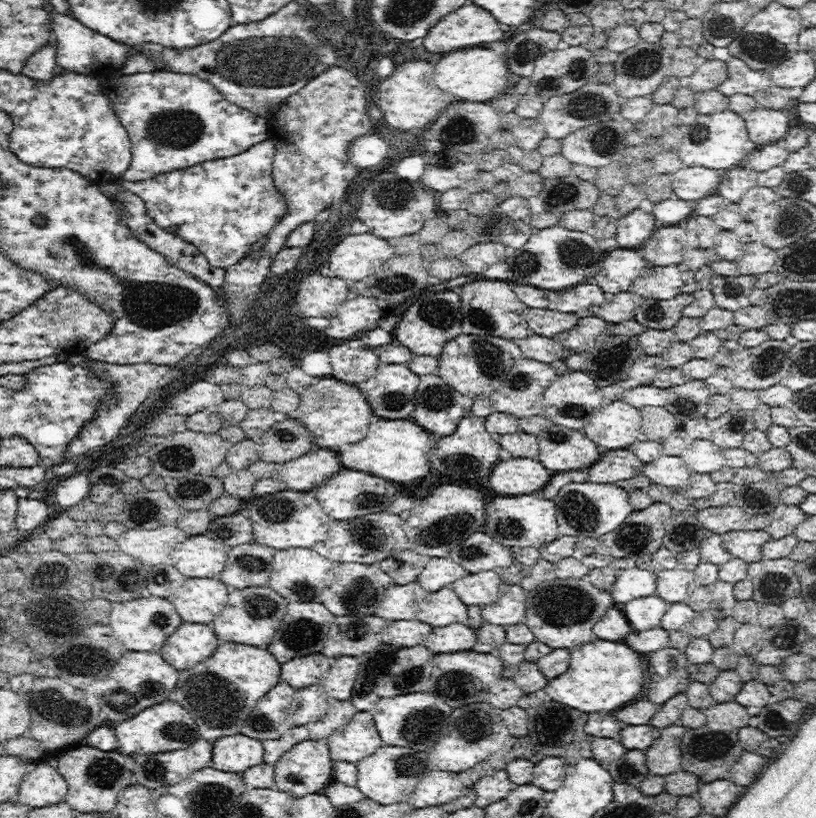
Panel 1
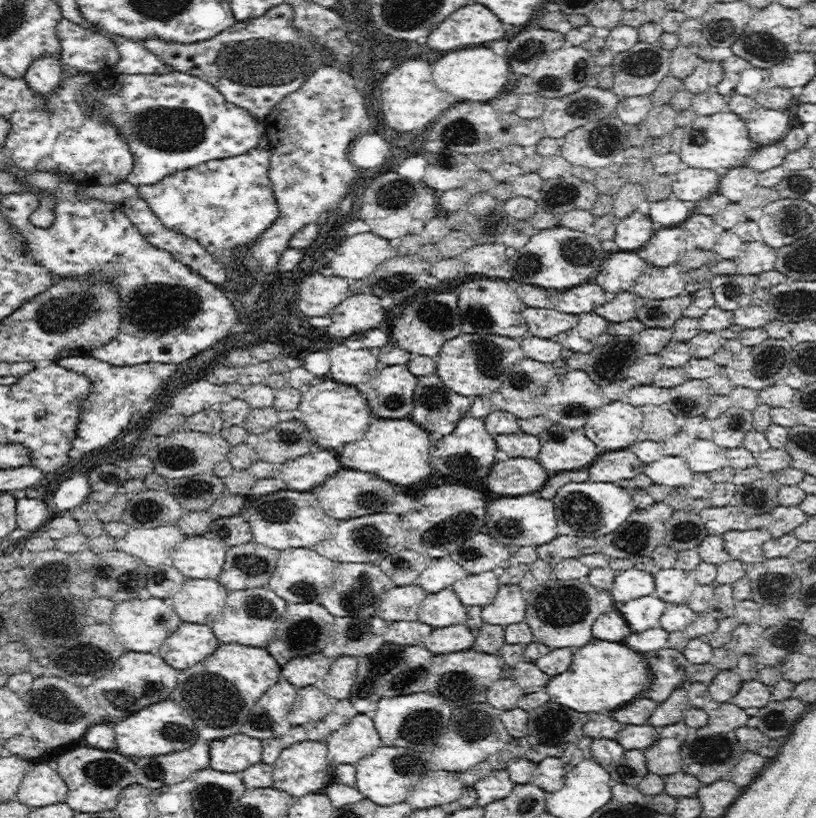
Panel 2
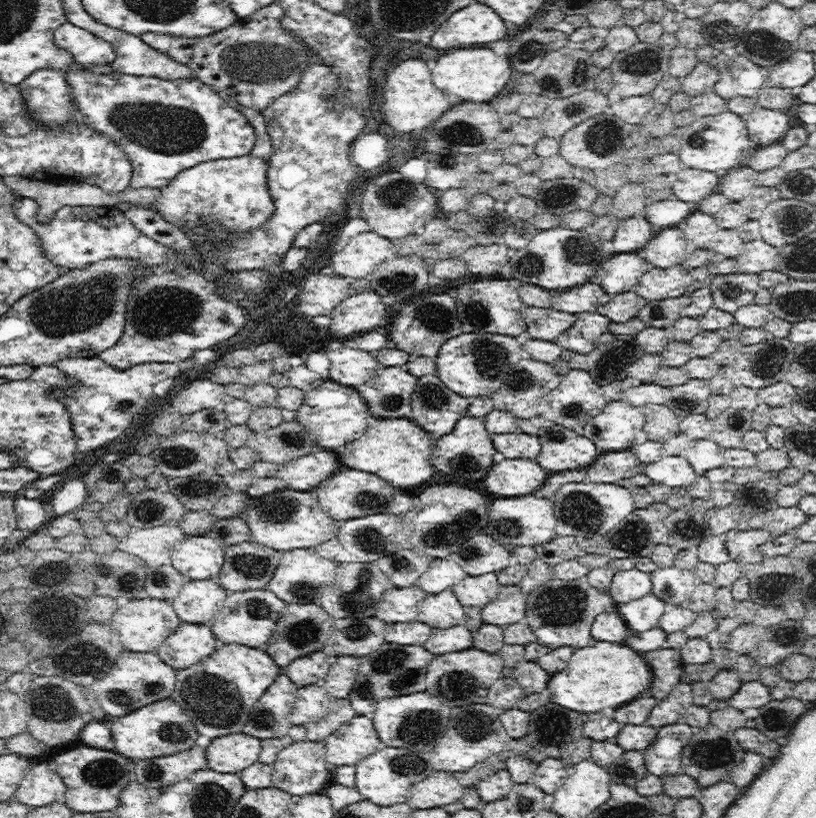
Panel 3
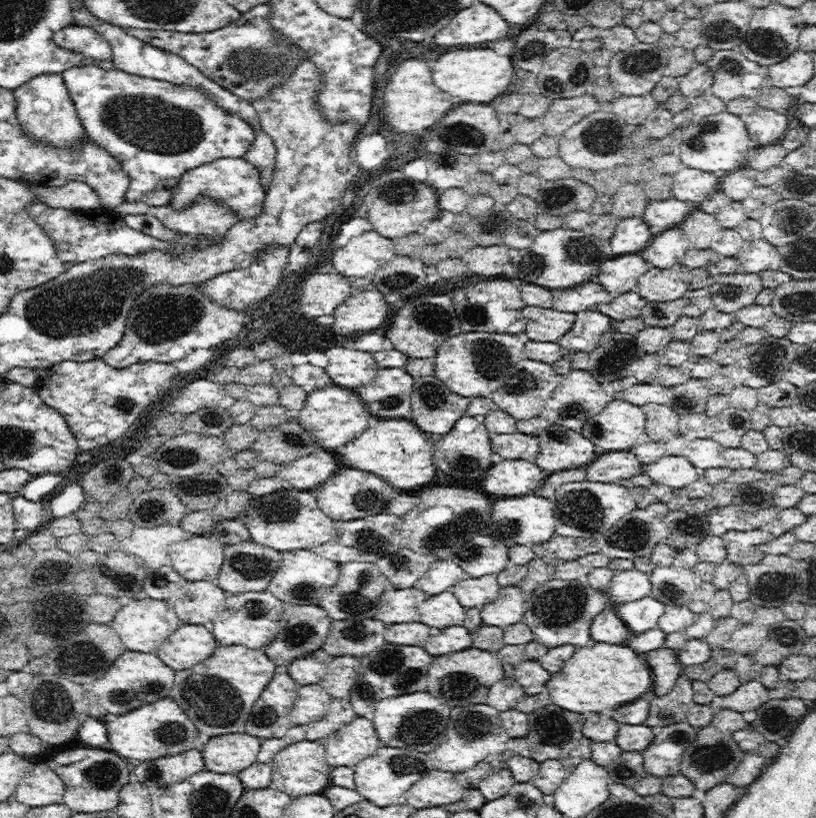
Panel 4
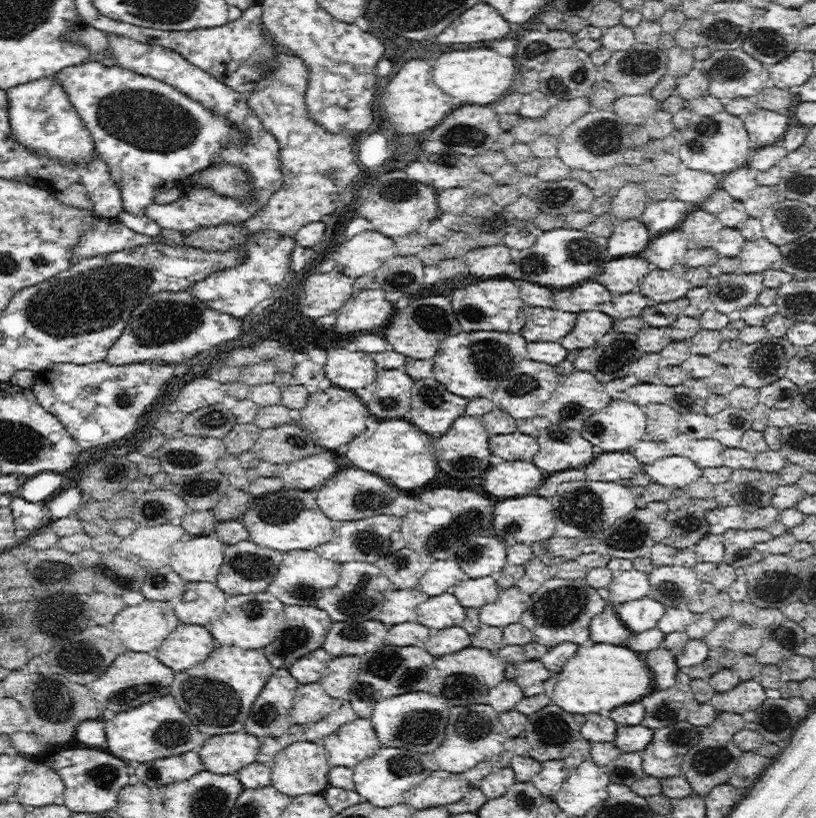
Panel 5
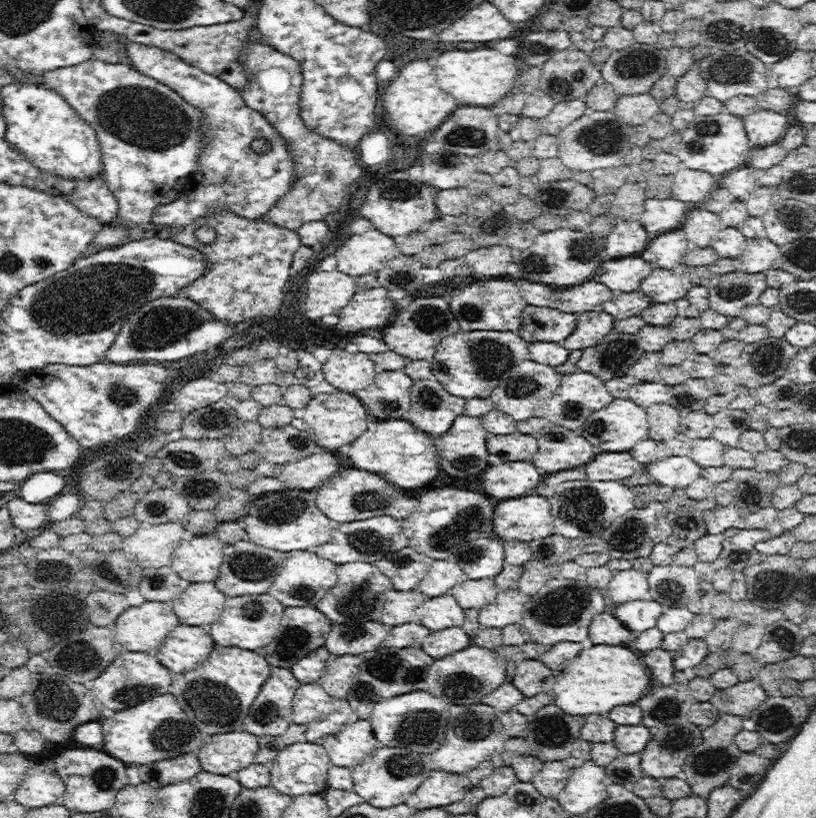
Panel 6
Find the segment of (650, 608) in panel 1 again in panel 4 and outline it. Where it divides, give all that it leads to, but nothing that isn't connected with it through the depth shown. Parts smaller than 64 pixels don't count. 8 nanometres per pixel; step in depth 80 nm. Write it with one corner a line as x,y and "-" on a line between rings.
646,596
633,602
626,602
614,606
618,617
626,623
631,633
641,633
659,626
659,619
664,615
666,606

